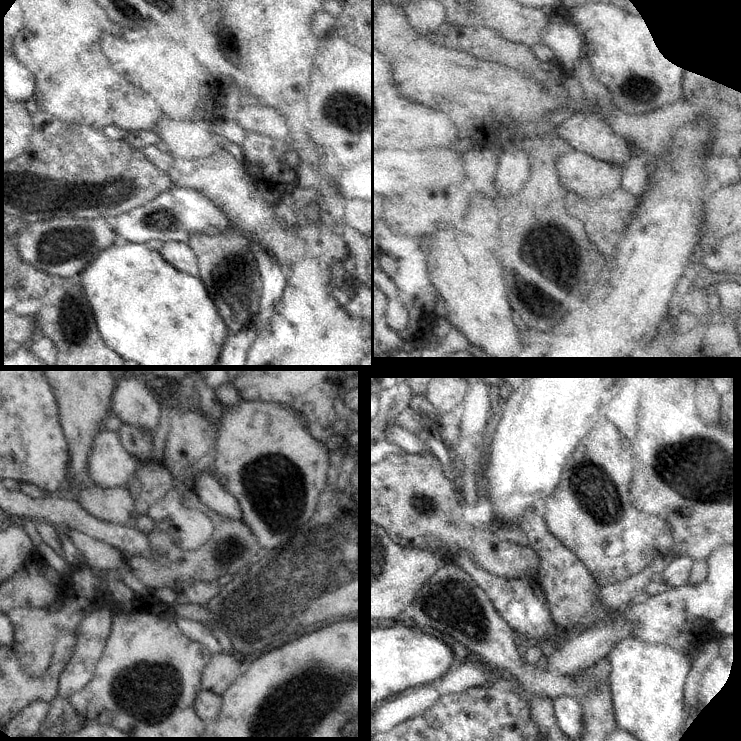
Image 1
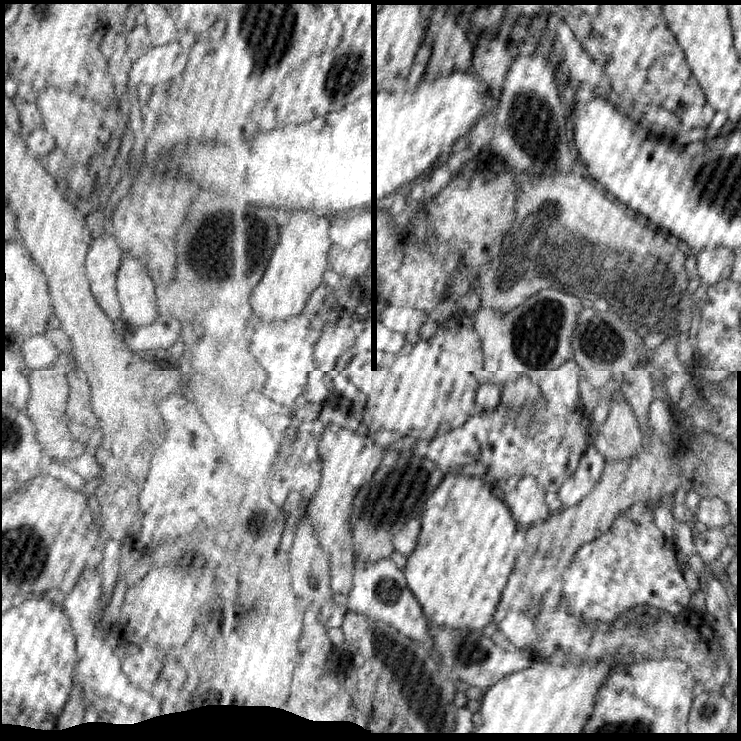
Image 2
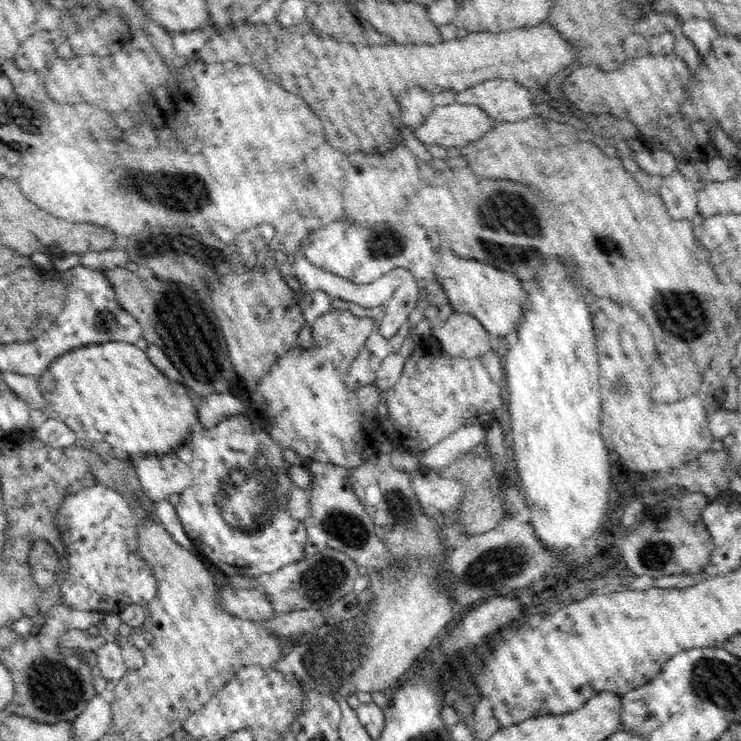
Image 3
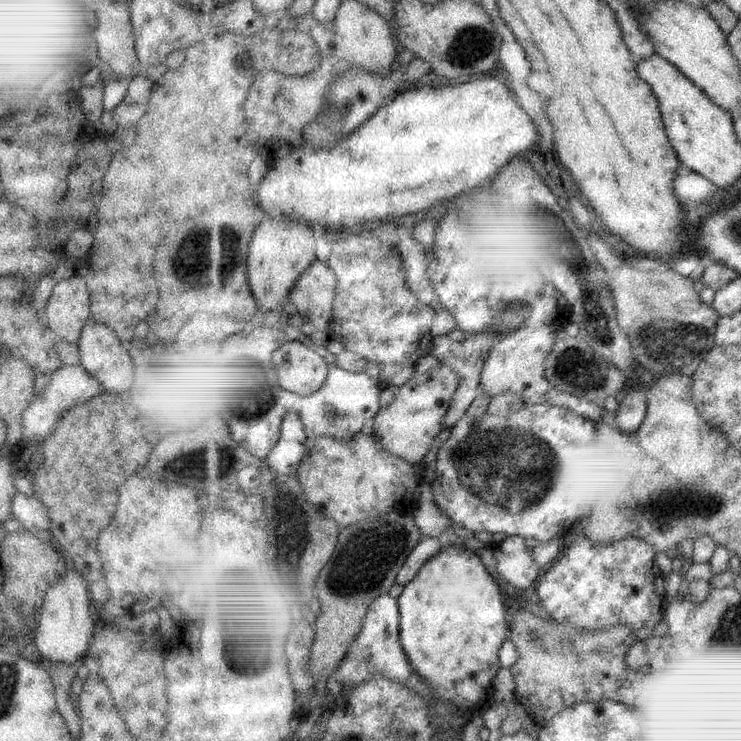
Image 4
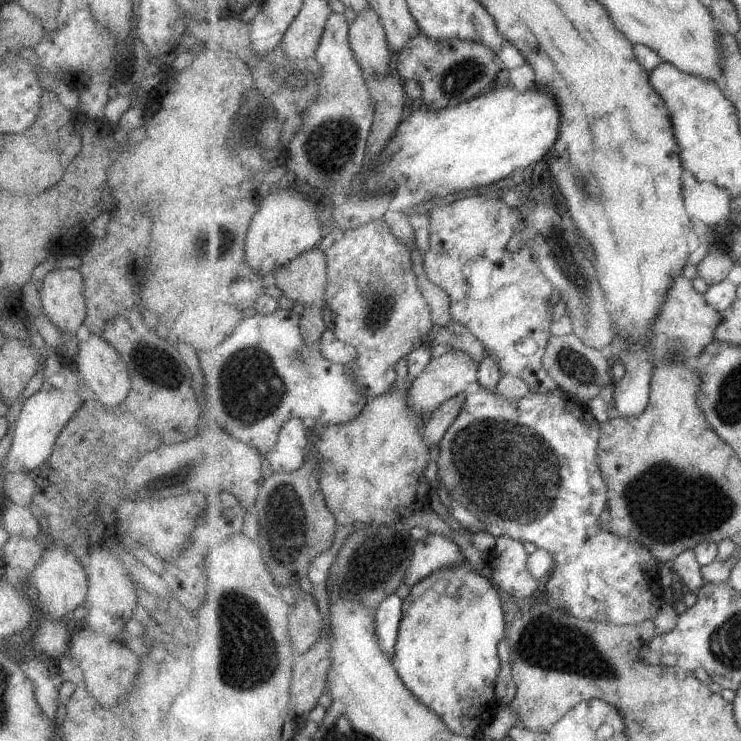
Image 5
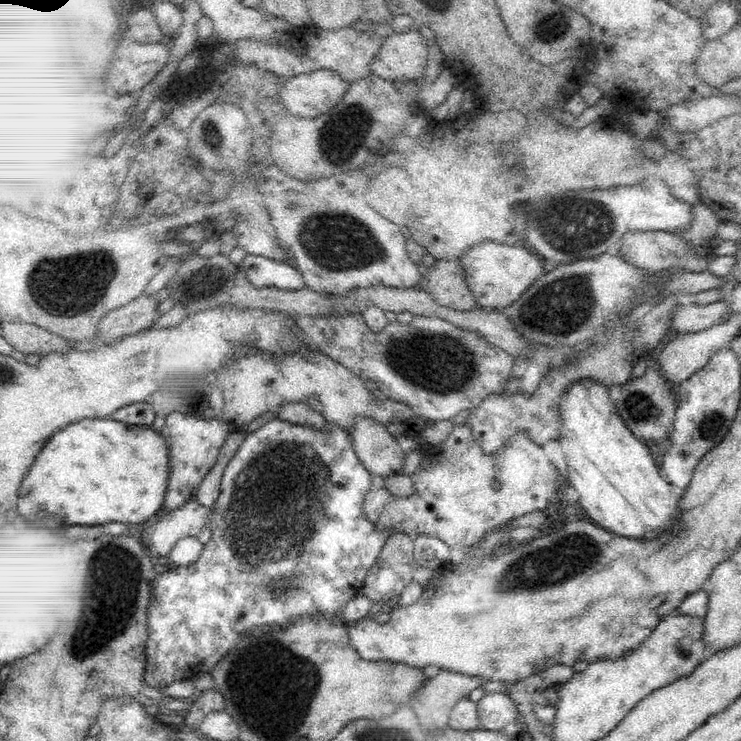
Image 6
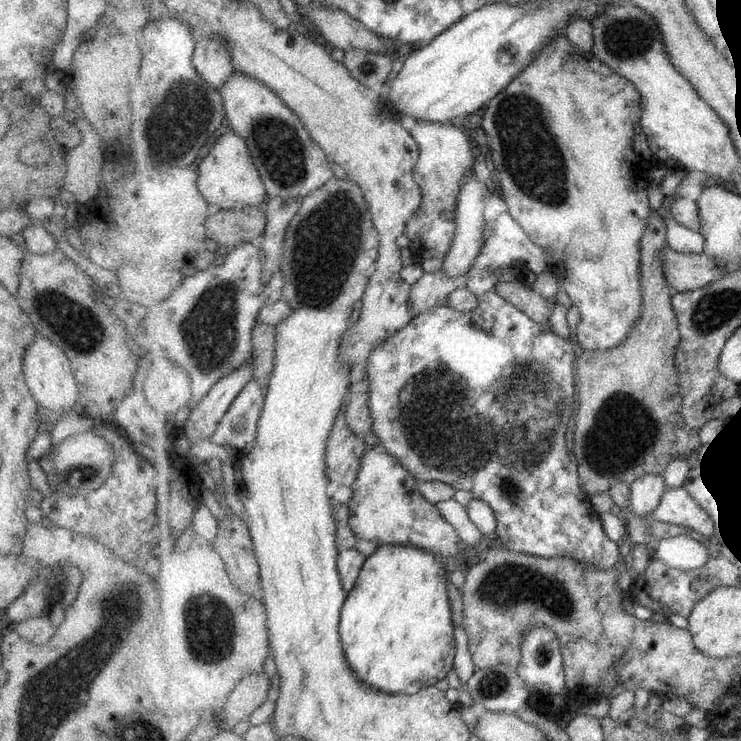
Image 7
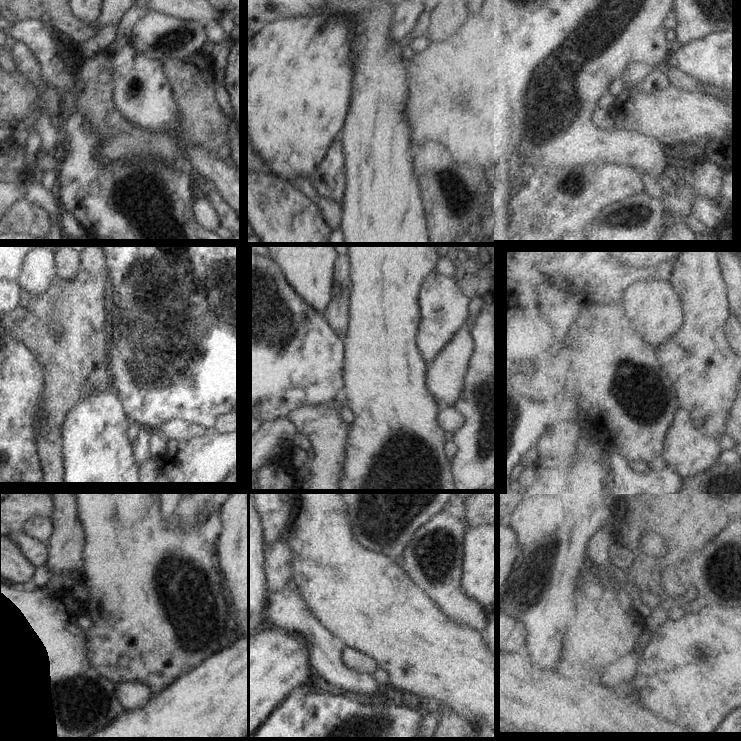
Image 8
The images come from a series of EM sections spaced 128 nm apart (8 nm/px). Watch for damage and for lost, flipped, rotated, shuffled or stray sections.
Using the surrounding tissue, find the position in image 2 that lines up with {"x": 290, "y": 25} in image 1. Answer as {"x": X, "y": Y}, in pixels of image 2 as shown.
{"x": 163, "y": 578}

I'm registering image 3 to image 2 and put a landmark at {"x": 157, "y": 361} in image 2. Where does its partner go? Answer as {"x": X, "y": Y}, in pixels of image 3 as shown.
{"x": 395, "y": 131}

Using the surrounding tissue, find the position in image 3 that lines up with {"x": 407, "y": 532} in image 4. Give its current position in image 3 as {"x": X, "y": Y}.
{"x": 203, "y": 379}

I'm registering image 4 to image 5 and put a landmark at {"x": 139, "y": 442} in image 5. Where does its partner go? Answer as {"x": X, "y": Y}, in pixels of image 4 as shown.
{"x": 139, "y": 437}

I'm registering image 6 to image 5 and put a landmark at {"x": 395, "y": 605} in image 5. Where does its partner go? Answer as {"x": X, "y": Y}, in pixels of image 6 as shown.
{"x": 140, "y": 414}

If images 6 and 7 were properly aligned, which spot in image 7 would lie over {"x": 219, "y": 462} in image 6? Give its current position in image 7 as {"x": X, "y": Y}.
{"x": 404, "y": 476}

